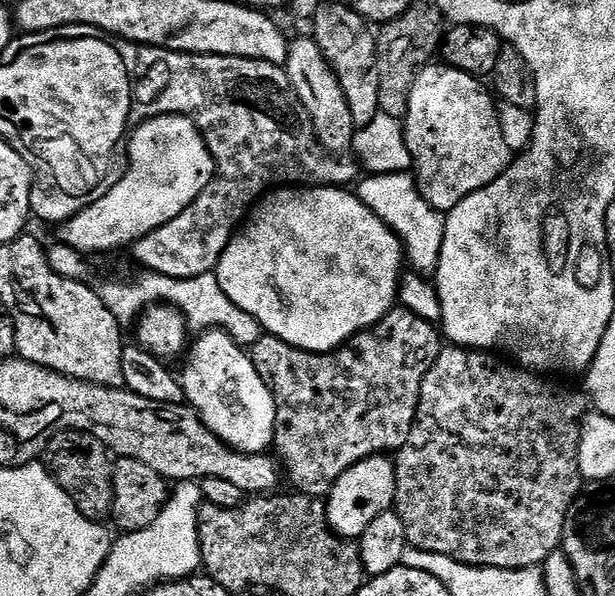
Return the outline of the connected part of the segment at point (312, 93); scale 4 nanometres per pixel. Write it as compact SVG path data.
M306 39L290 41L285 65L287 77L293 82L293 90L297 90L305 110L309 110L321 146L328 152L346 153L352 147L357 131L357 126L353 122L353 114L349 112L349 102L345 98L341 82L333 74L325 54L317 46L315 39Z

